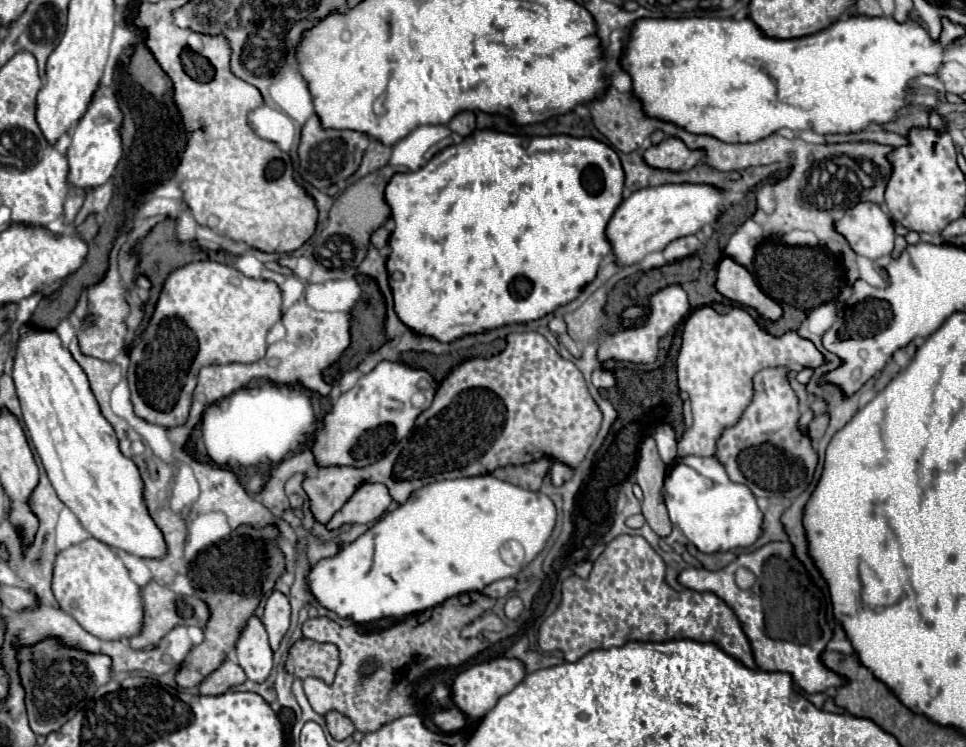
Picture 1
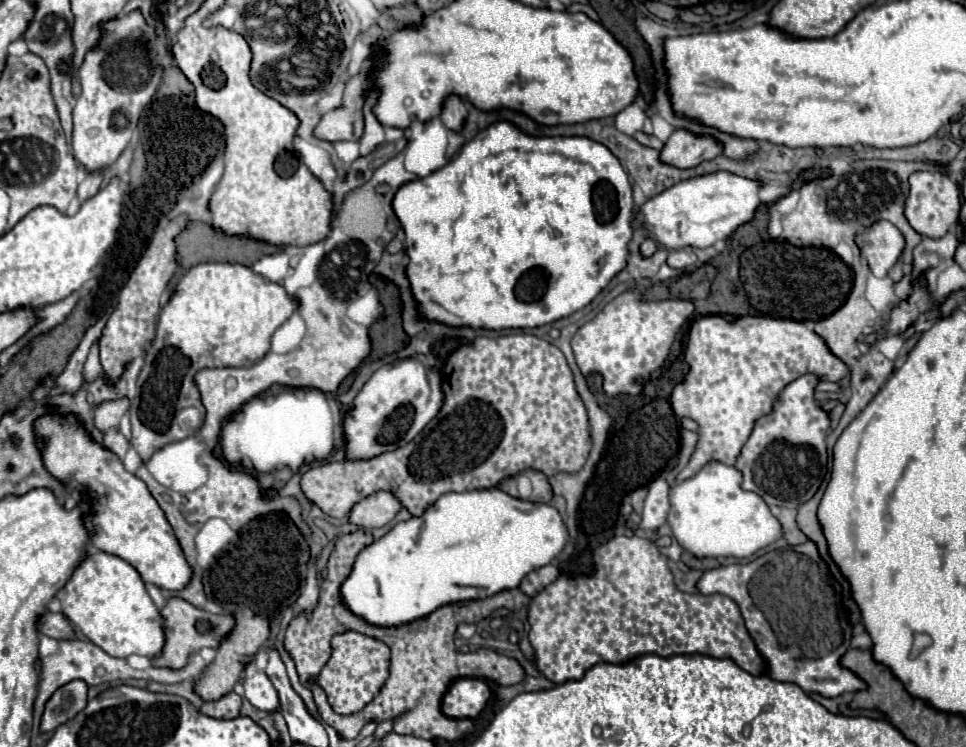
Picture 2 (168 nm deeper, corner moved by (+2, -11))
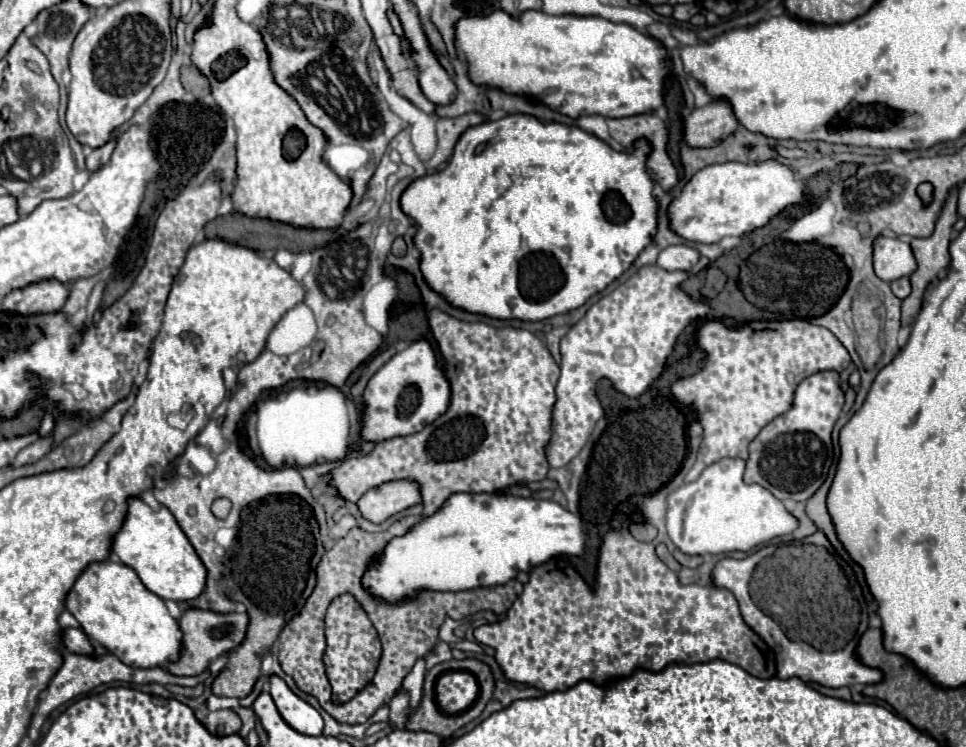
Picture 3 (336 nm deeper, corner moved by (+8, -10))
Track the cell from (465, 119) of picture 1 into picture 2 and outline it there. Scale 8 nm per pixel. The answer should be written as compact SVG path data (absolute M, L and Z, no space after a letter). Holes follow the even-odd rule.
M448 97L446 105L444 105L444 111L442 111L442 115L440 115L444 127L448 127L450 131L460 133L466 117L468 117L466 103L464 103L460 97Z

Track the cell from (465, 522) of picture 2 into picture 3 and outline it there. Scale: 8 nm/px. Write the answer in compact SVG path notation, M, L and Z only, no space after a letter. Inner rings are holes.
M454 494L446 500L446 506L442 506L442 510L438 510L438 514L428 516L422 522L418 522L402 538L390 540L390 544L384 550L382 562L376 562L374 566L370 566L370 570L366 570L366 578L362 582L366 582L366 590L374 590L374 594L378 594L378 598L386 598L386 602L398 602L398 598L406 598L406 594L416 594L418 590L426 590L426 588L428 590L472 590L472 588L480 588L480 586L506 584L510 578L516 578L518 572L530 572L534 566L540 566L542 562L546 562L554 556L560 556L560 554L580 556L584 552L584 548L586 548L586 534L582 528L582 518L572 514L570 510L562 508L554 500L520 498L520 496L510 496L510 494Z

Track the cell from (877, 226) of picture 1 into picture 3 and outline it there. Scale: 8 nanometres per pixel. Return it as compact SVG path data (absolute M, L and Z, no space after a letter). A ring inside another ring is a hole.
M882 236L874 242L874 270L884 282L910 276L916 270L916 258L906 240Z

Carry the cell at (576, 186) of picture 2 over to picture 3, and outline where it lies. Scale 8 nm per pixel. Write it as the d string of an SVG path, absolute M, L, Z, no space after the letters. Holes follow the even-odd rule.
M510 114L500 120L482 122L468 128L458 140L448 166L436 174L426 174L410 184L410 190L402 194L402 210L416 222L418 232L414 244L420 250L420 268L426 282L442 294L456 308L464 308L474 314L484 314L498 320L546 320L556 314L570 312L582 306L590 296L602 292L610 282L622 276L638 258L638 254L652 242L658 228L658 202L654 198L654 178L648 174L646 160L652 152L652 144L640 138L632 144L632 152L618 152L598 136L560 122L542 122L528 114Z

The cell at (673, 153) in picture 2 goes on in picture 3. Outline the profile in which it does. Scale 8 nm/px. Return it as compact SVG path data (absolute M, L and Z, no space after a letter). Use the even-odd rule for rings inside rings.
M714 98L704 108L694 108L686 118L684 140L690 146L716 146L738 128L738 118L728 100Z

